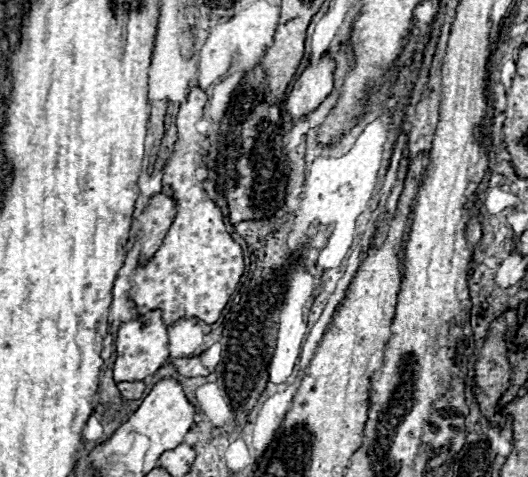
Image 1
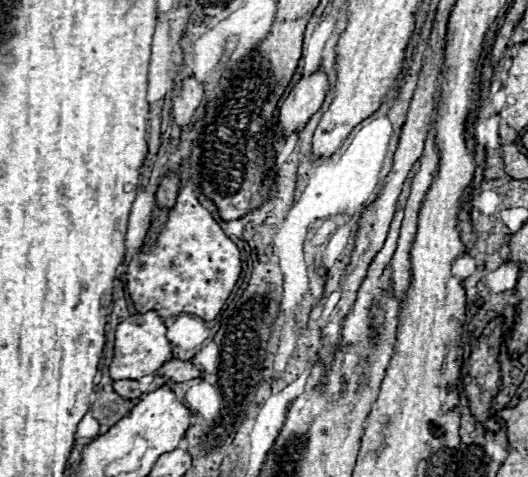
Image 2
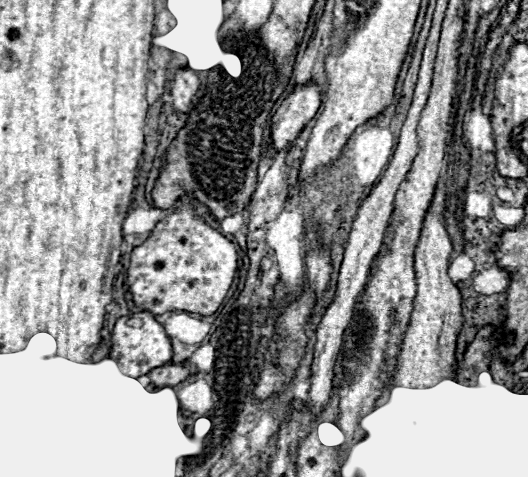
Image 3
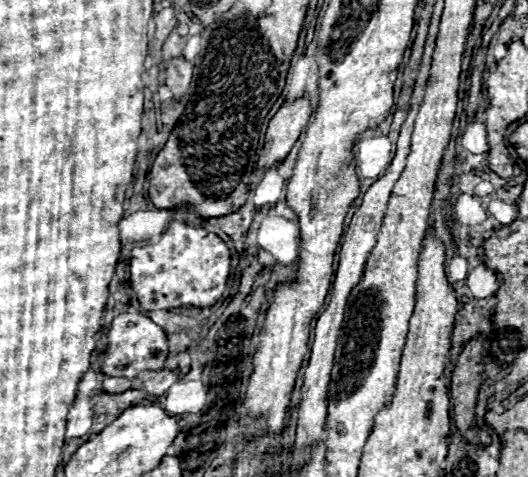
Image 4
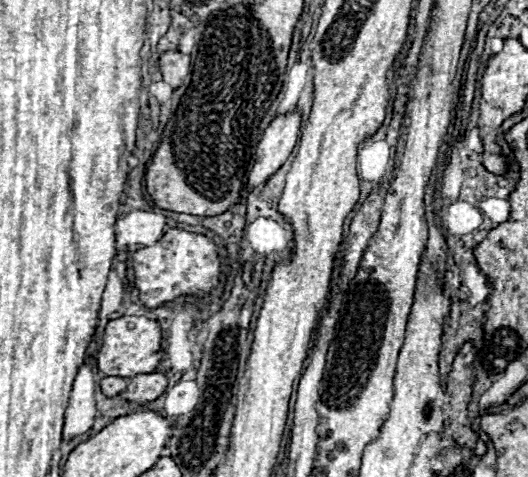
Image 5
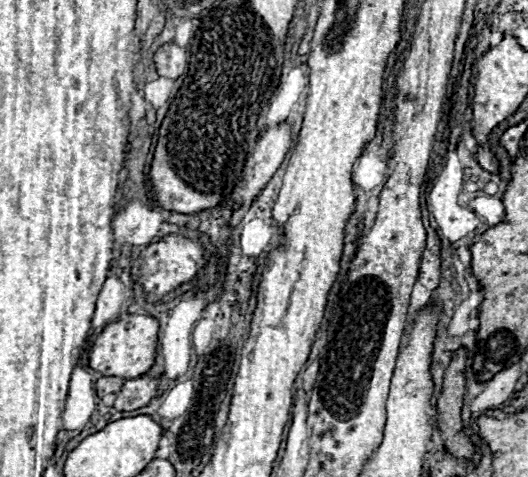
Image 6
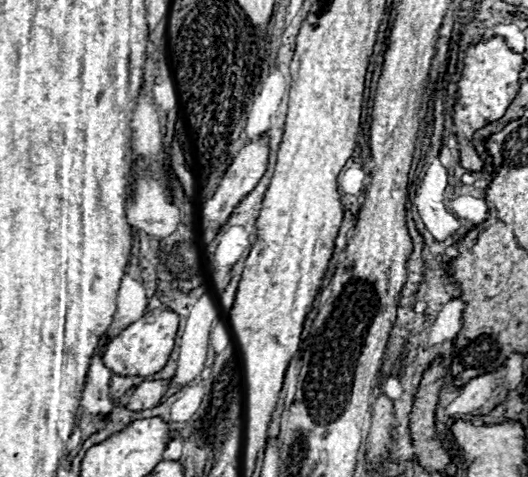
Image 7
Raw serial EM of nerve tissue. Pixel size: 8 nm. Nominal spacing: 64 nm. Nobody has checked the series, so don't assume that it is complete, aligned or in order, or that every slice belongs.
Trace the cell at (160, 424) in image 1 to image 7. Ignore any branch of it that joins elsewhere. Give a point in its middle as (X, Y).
(131, 455)

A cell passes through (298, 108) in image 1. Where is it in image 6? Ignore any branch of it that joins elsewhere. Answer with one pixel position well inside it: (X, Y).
(274, 144)

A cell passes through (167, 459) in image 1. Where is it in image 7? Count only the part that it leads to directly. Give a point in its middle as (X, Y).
(168, 475)

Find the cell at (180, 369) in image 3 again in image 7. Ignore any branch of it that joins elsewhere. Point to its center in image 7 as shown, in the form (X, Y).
(149, 395)

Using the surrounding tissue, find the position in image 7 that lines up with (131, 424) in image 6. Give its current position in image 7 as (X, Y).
(148, 422)

